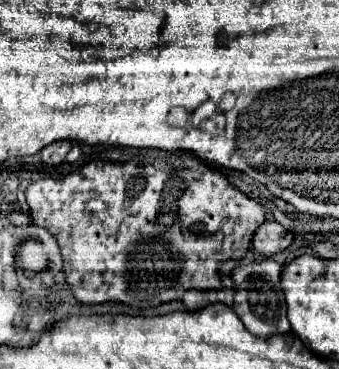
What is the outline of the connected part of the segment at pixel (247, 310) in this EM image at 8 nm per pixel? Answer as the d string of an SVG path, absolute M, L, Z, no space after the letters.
M272 260L272 276L266 274L254 274L254 278L244 280L242 286L234 288L234 312L240 316L240 320L244 322L244 326L256 334L256 336L270 336L270 334L284 334L290 330L290 322L286 318L286 310L284 310L284 294L280 290L280 270L282 264Z

